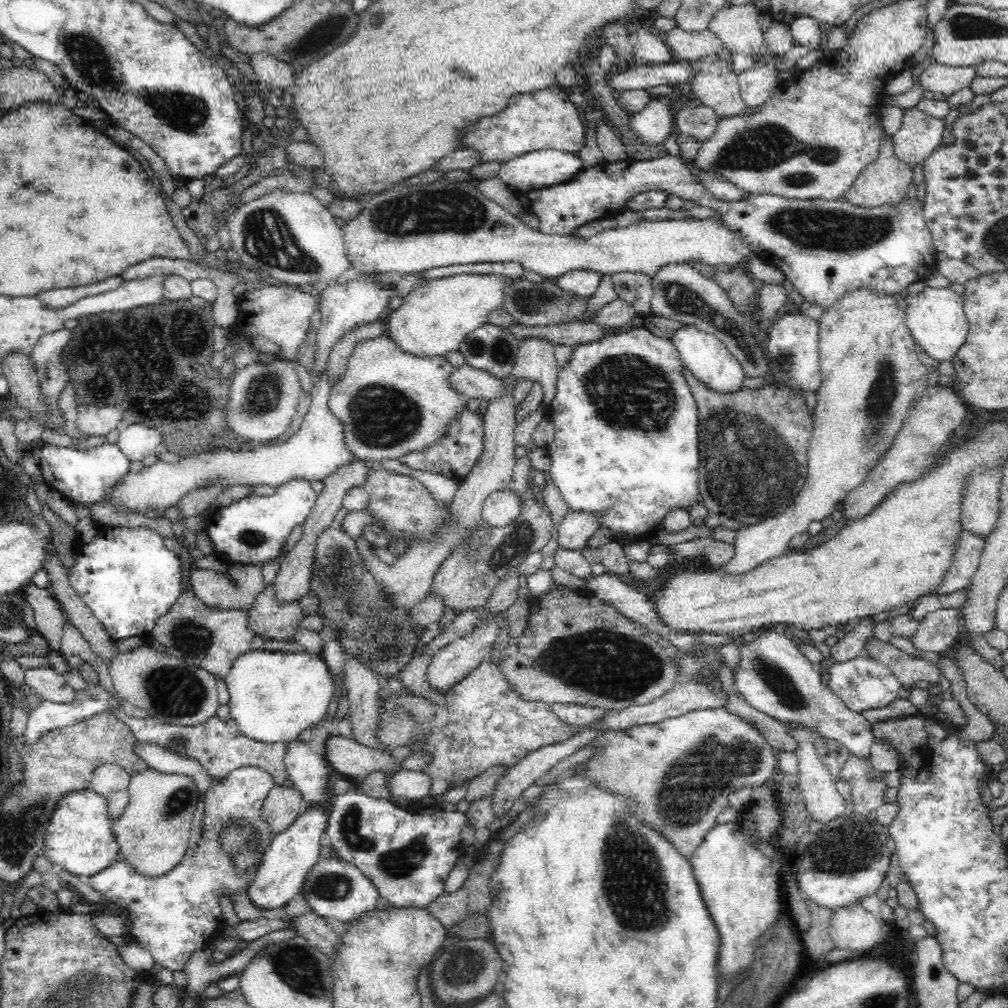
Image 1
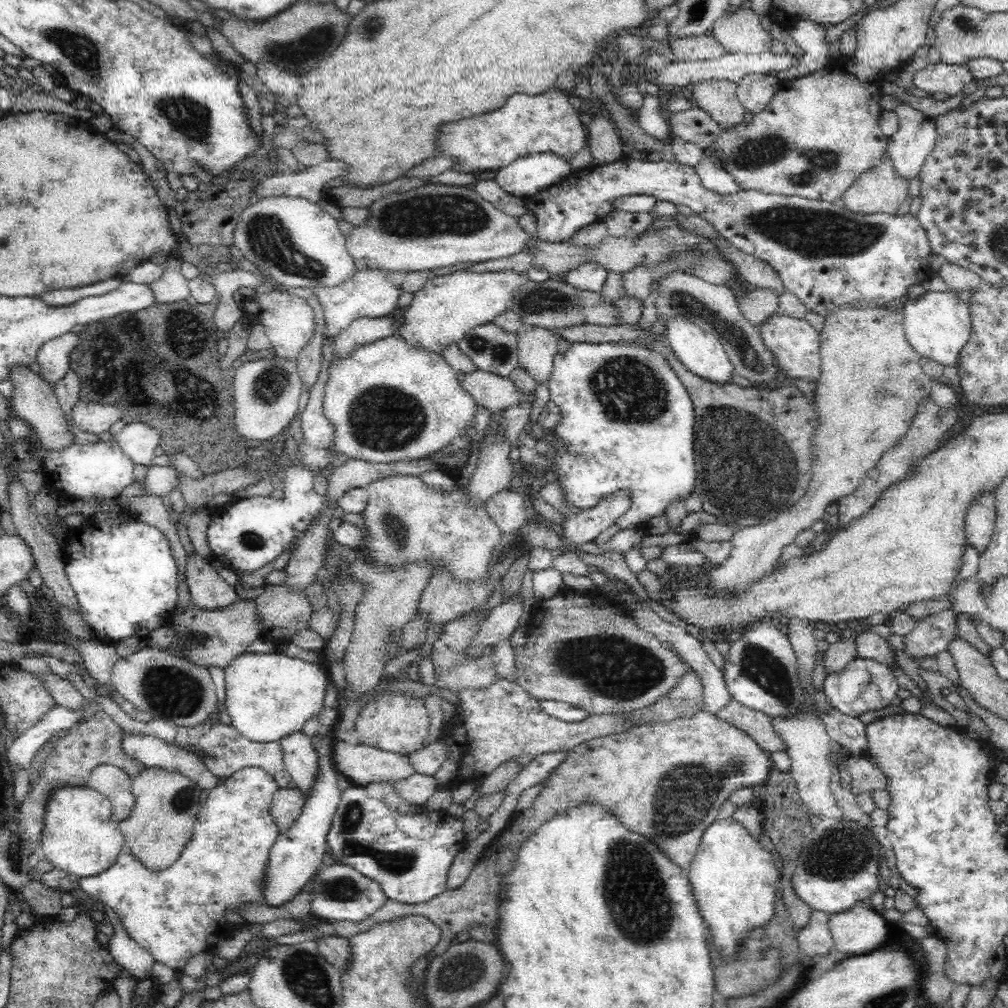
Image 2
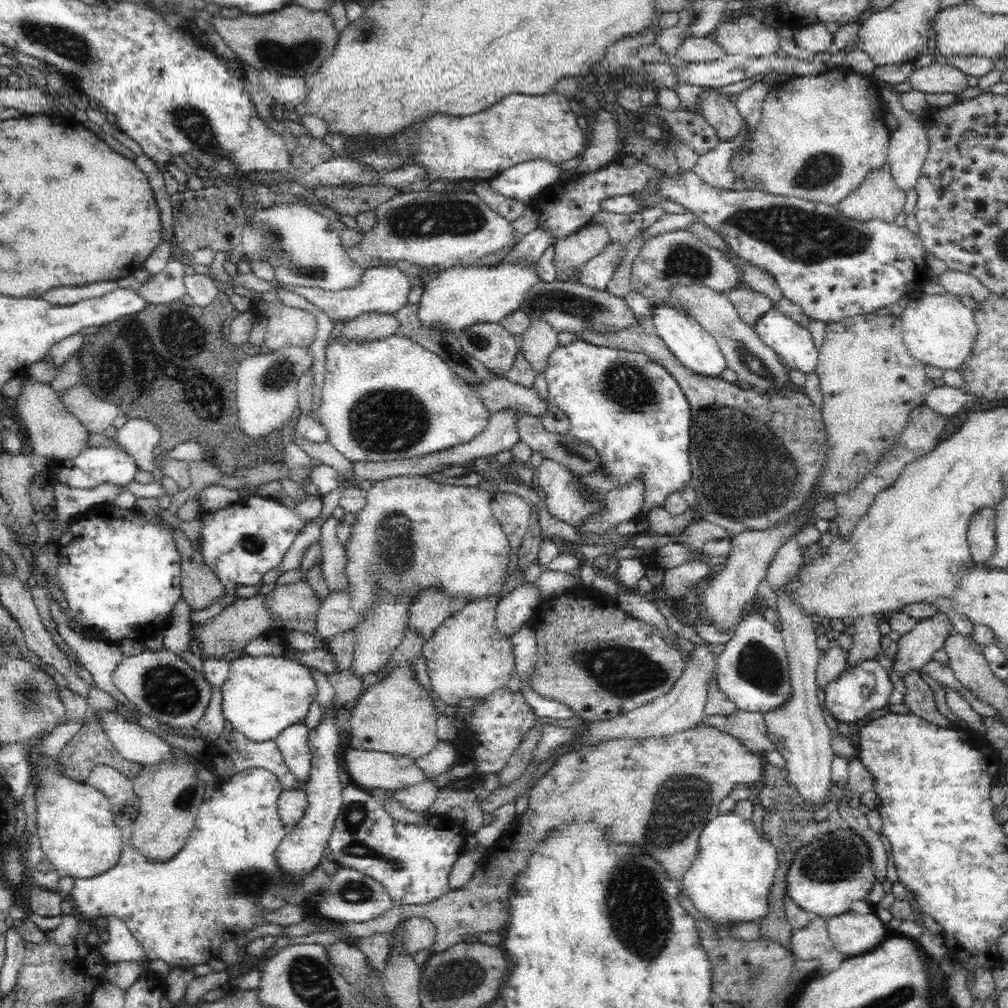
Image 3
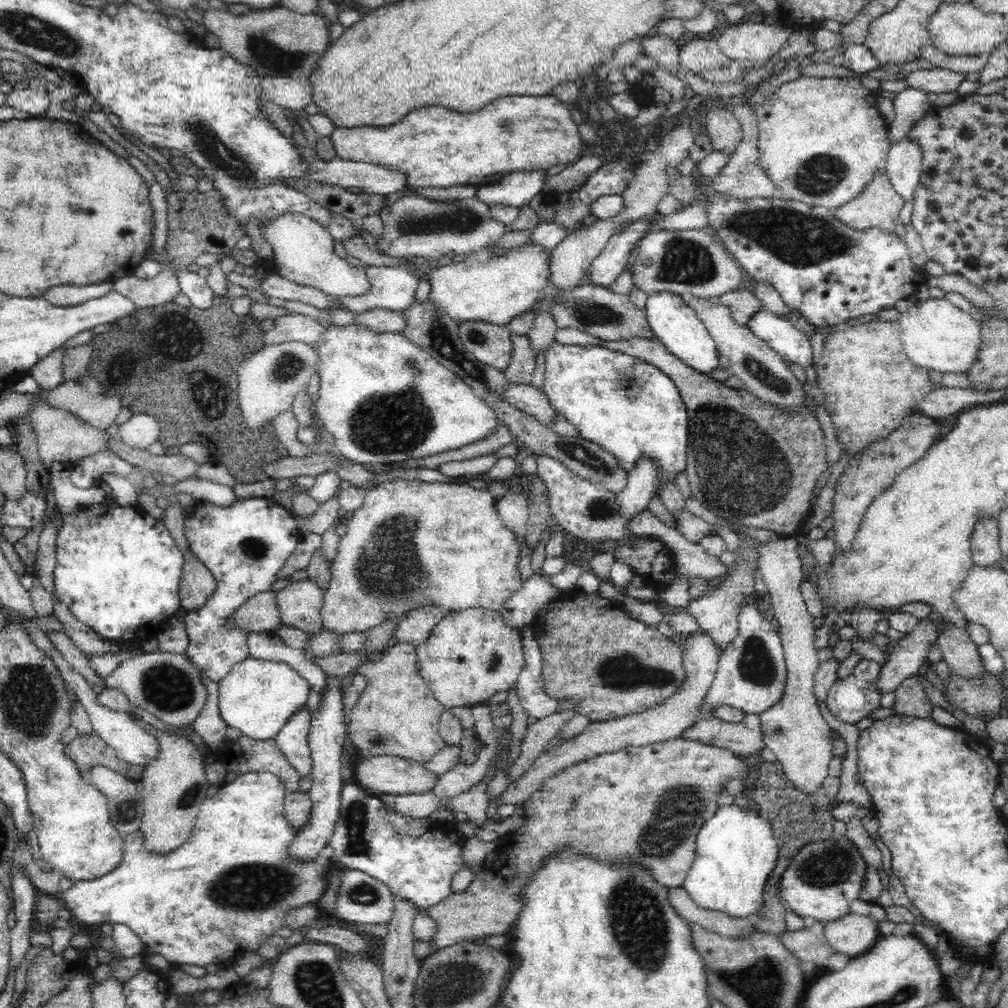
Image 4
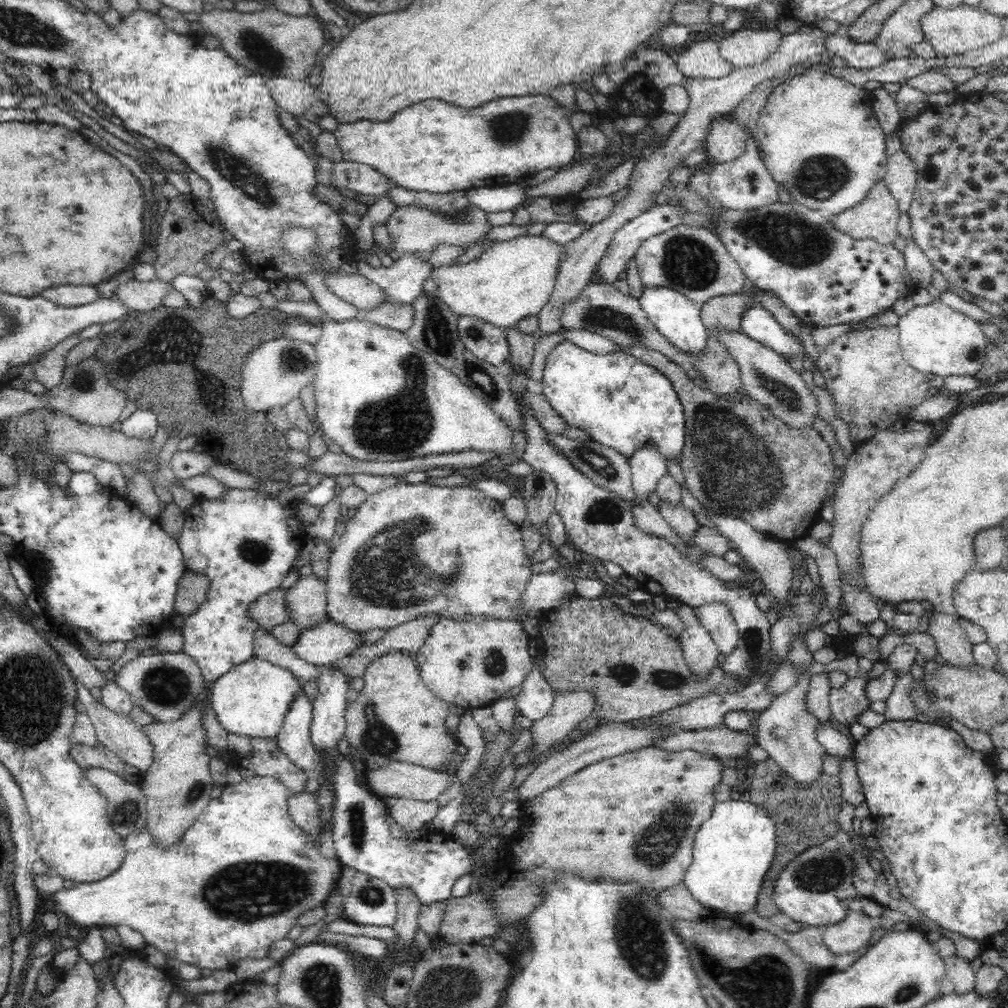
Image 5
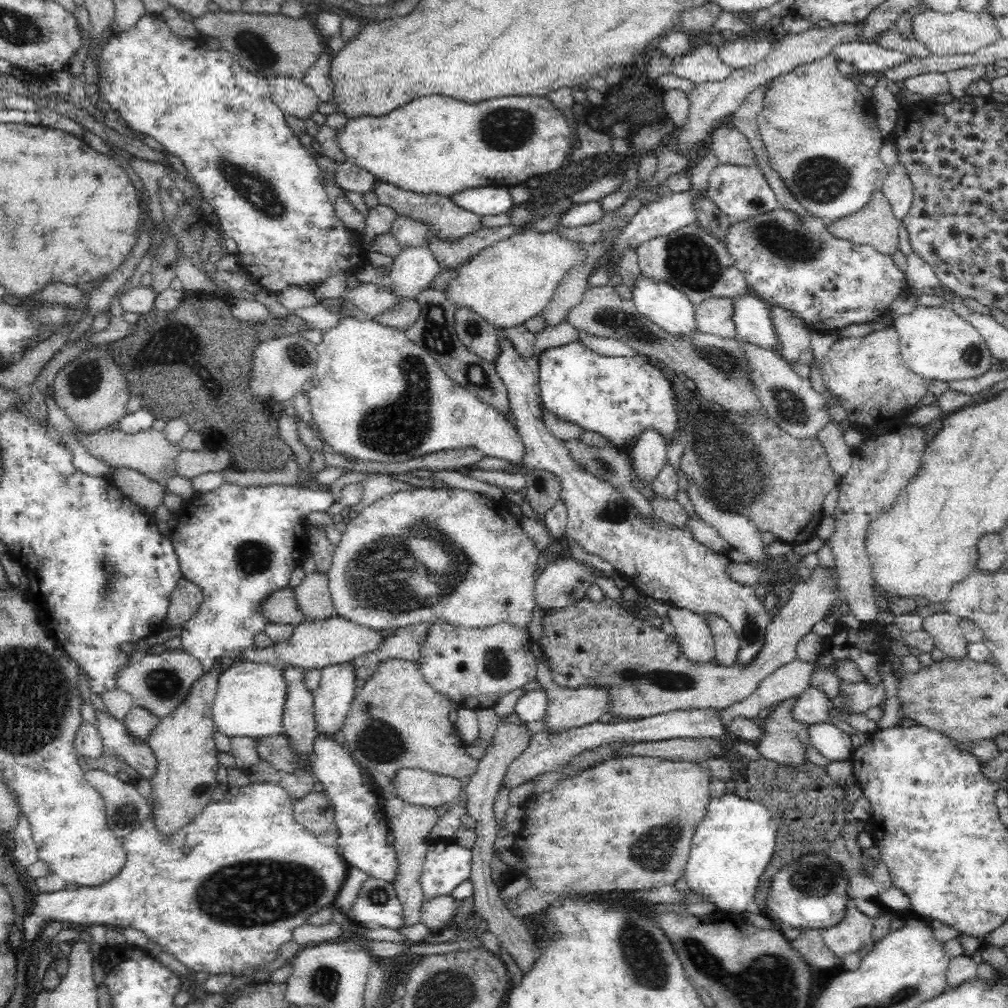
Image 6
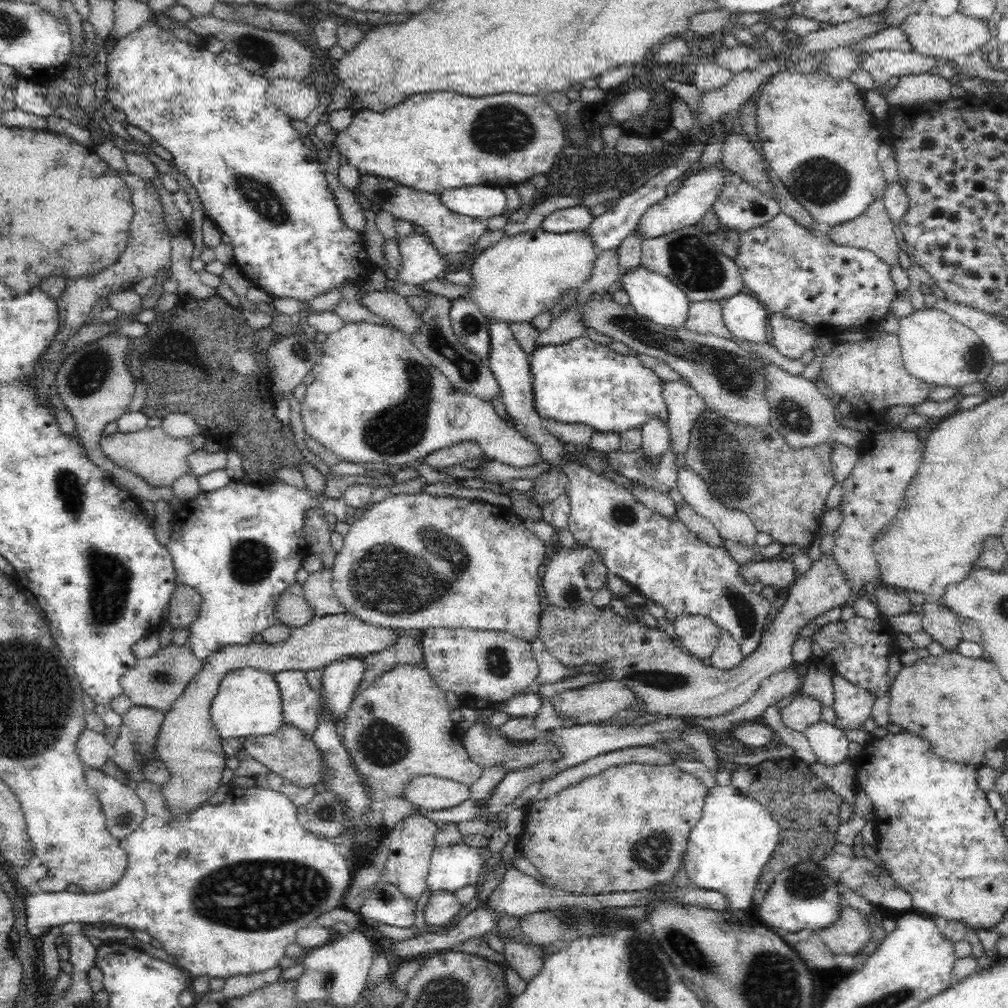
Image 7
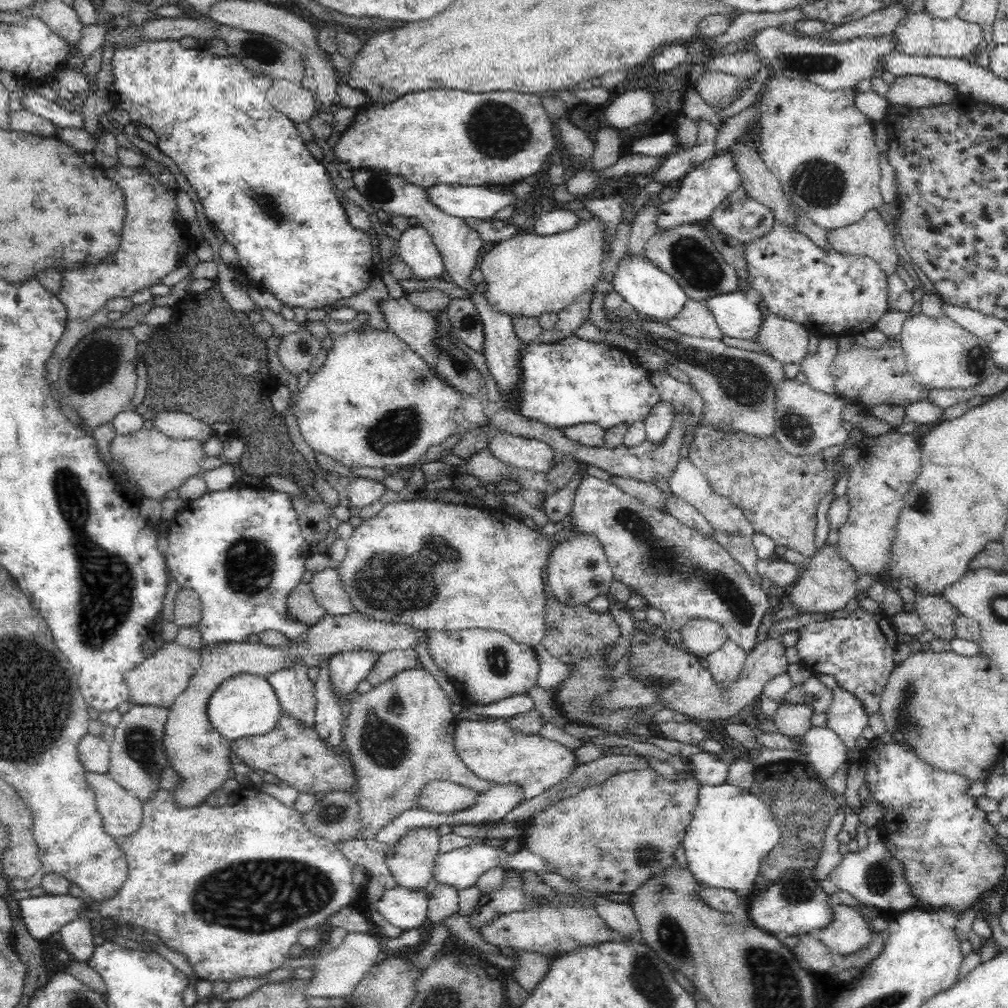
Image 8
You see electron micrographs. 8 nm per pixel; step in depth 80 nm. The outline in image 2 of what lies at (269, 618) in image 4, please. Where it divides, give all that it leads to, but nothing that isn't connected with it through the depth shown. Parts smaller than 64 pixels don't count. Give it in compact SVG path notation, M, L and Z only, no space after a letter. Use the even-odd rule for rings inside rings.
M241 600L233 603L224 609L212 609L211 611L201 610L192 604L186 612L176 614L173 618L169 618L166 624L153 630L149 636L147 644L153 649L168 652L180 652L181 656L187 656L188 661L192 661L200 667L218 667L218 669L226 669L237 656L248 651L248 646L252 644L262 633L262 621L258 615L258 607L255 600Z

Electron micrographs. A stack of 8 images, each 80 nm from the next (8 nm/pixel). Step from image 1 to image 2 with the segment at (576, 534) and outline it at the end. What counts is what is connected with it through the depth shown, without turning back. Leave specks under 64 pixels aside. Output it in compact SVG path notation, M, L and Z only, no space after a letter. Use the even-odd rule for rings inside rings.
M627 490L603 497L598 505L588 510L579 509L570 513L562 531L563 542L581 545L595 541L597 536L616 524L618 518L630 508L630 494Z

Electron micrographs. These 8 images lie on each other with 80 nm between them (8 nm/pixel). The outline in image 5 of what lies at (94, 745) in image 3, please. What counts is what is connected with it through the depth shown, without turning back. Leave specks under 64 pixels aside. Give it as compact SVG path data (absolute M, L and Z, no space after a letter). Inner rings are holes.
M98 742L95 747L87 747L80 743L71 744L71 757L86 770L93 768L106 769L130 784L140 784L143 774L135 766L126 764L119 756L108 750L102 743Z

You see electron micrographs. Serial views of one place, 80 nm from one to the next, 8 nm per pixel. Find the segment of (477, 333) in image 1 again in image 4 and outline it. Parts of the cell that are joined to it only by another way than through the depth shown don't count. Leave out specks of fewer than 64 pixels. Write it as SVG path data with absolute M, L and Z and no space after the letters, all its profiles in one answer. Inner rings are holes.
M478 320L459 323L459 338L468 352L480 362L498 370L506 368L509 364L513 344L509 334L505 326Z

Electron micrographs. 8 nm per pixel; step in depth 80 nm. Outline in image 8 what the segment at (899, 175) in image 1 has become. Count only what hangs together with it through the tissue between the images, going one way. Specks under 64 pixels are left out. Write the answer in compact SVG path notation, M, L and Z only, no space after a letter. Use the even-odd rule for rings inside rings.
M870 209L854 224L828 231L827 241L831 249L834 249L836 253L865 255L870 259L874 259L880 265L880 269L882 269L882 273L886 275L886 278L896 273L898 254L894 248L895 238L893 231L889 223L882 219L876 209Z

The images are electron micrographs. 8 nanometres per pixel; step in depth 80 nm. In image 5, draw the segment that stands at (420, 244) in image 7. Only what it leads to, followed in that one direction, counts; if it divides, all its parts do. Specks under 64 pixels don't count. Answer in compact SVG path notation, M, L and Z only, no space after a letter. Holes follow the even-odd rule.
M424 254L400 255L389 268L374 268L366 261L357 261L358 275L374 282L383 290L384 301L410 305L425 290L434 266Z

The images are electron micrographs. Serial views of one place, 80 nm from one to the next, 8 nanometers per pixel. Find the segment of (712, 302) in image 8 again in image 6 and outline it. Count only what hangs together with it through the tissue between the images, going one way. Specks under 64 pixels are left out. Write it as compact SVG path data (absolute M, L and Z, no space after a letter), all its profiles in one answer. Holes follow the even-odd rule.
M741 295L732 302L732 323L737 341L775 350L779 338L772 326L771 309L762 299Z

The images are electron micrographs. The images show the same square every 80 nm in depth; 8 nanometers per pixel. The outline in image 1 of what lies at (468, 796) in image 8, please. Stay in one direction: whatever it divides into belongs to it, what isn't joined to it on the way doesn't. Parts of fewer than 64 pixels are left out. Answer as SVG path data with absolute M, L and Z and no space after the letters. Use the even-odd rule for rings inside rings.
M332 736L325 743L325 750L330 769L349 780L360 781L375 772L394 776L404 769L388 750L378 750L342 736Z

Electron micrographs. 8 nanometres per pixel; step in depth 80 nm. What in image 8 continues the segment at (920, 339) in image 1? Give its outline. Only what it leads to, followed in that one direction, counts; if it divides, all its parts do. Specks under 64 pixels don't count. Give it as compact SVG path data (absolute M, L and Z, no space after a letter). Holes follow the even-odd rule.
M921 312L909 316L899 338L911 377L929 389L965 389L985 381L997 369L989 346L946 315L928 318Z

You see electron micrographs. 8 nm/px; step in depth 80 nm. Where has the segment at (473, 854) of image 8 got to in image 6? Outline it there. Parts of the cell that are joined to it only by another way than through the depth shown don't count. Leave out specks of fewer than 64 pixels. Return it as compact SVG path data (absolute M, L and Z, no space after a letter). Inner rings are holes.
M431 839L425 854L425 865L418 878L425 900L444 896L444 894L450 895L459 884L468 881L472 872L471 862L472 851L470 848Z

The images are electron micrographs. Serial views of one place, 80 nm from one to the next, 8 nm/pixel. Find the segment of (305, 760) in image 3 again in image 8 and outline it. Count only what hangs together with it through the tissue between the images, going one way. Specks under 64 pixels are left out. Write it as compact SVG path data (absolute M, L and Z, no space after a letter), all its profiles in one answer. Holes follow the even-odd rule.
M304 664L278 670L266 677L274 689L281 710L302 725L315 726L317 700L315 686L308 678L308 667Z

